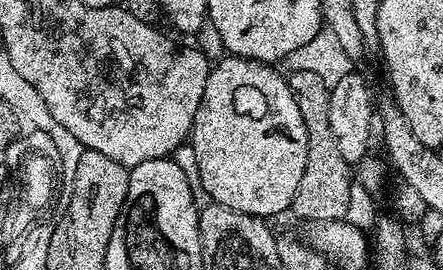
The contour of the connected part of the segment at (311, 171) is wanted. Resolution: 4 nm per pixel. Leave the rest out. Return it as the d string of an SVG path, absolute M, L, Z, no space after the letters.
M305 70L291 71L288 76L290 89L294 92L296 106L300 106L300 118L304 118L304 130L308 130L308 162L304 162L304 175L300 186L296 186L292 212L302 222L332 222L345 220L348 214L348 202L356 183L352 175L352 166L344 162L336 146L336 137L332 135L330 121L330 89L319 74Z

